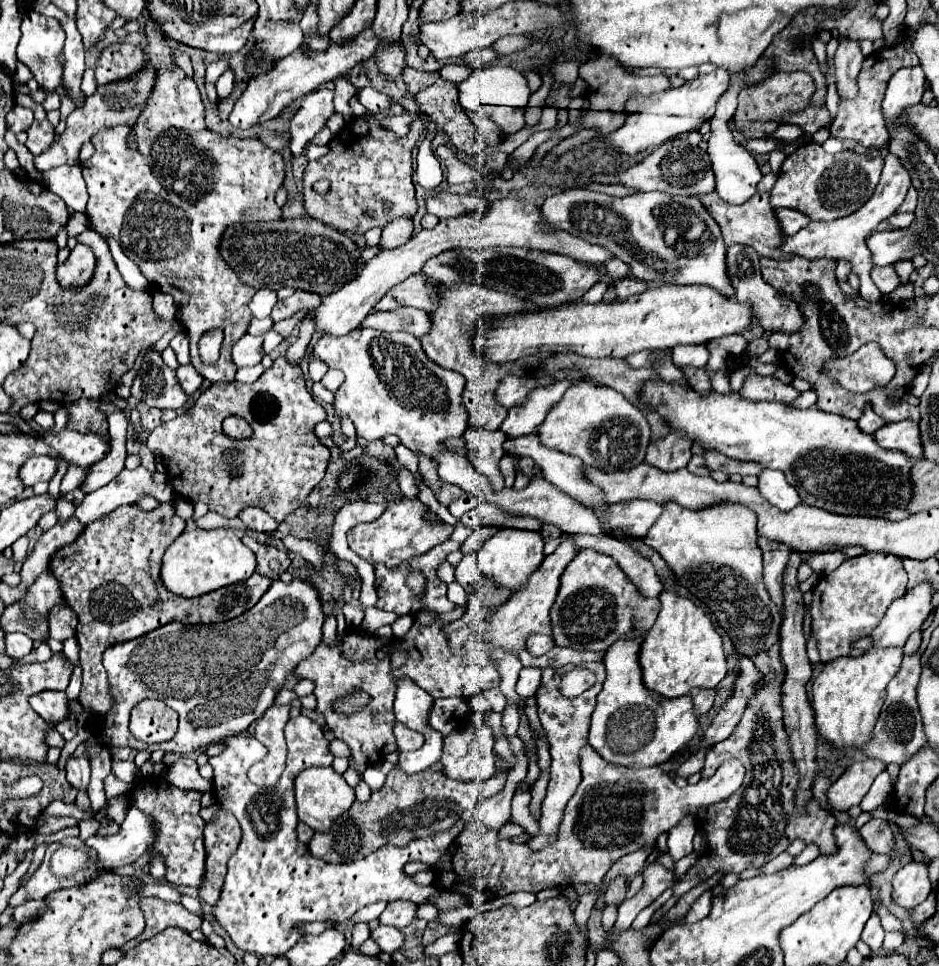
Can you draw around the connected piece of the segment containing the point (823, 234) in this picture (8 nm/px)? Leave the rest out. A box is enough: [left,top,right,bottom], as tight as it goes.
[781,155,911,301]

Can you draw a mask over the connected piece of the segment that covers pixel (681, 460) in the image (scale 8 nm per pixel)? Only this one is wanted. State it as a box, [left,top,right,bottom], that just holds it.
[645,433,693,471]

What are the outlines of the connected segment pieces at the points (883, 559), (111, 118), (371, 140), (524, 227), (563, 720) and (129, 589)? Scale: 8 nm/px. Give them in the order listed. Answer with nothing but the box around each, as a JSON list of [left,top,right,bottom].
[[811,553,907,663],[35,61,157,171],[303,103,429,235],[313,199,613,335],[527,661,605,851],[51,503,271,713]]

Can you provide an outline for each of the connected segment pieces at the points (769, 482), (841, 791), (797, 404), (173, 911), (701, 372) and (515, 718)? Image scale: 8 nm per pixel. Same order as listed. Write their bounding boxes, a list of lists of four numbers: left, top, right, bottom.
[[757,469,801,511],[827,759,885,811],[791,390,817,409],[137,897,201,941],[681,367,711,393],[501,705,521,737]]

